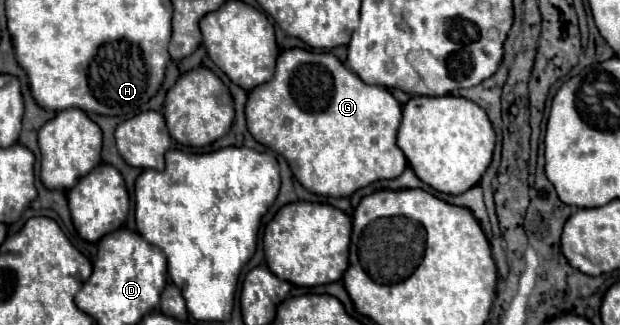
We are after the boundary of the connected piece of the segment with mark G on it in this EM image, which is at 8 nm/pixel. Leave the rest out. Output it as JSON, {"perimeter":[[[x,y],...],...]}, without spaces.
{"perimeter":[[[304,48],[284,50],[278,56],[272,80],[248,92],[246,120],[252,136],[282,154],[296,180],[316,194],[352,196],[358,188],[382,178],[396,178],[406,168],[406,156],[396,144],[396,132],[402,120],[398,100],[384,86],[362,82],[332,52],[308,52]]]}

